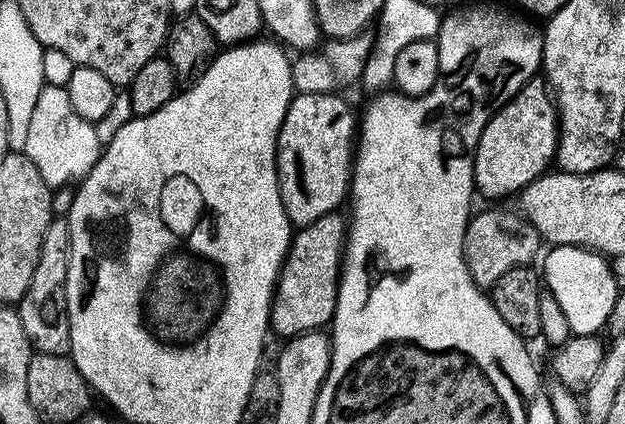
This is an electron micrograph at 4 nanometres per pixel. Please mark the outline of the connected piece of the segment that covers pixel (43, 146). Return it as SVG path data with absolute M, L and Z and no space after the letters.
M45 84L34 106L26 135L26 147L22 152L28 156L30 163L34 163L34 167L38 167L48 188L55 191L83 179L100 158L102 146L95 124L82 119L82 115L74 111L74 103L70 103L67 88Z

